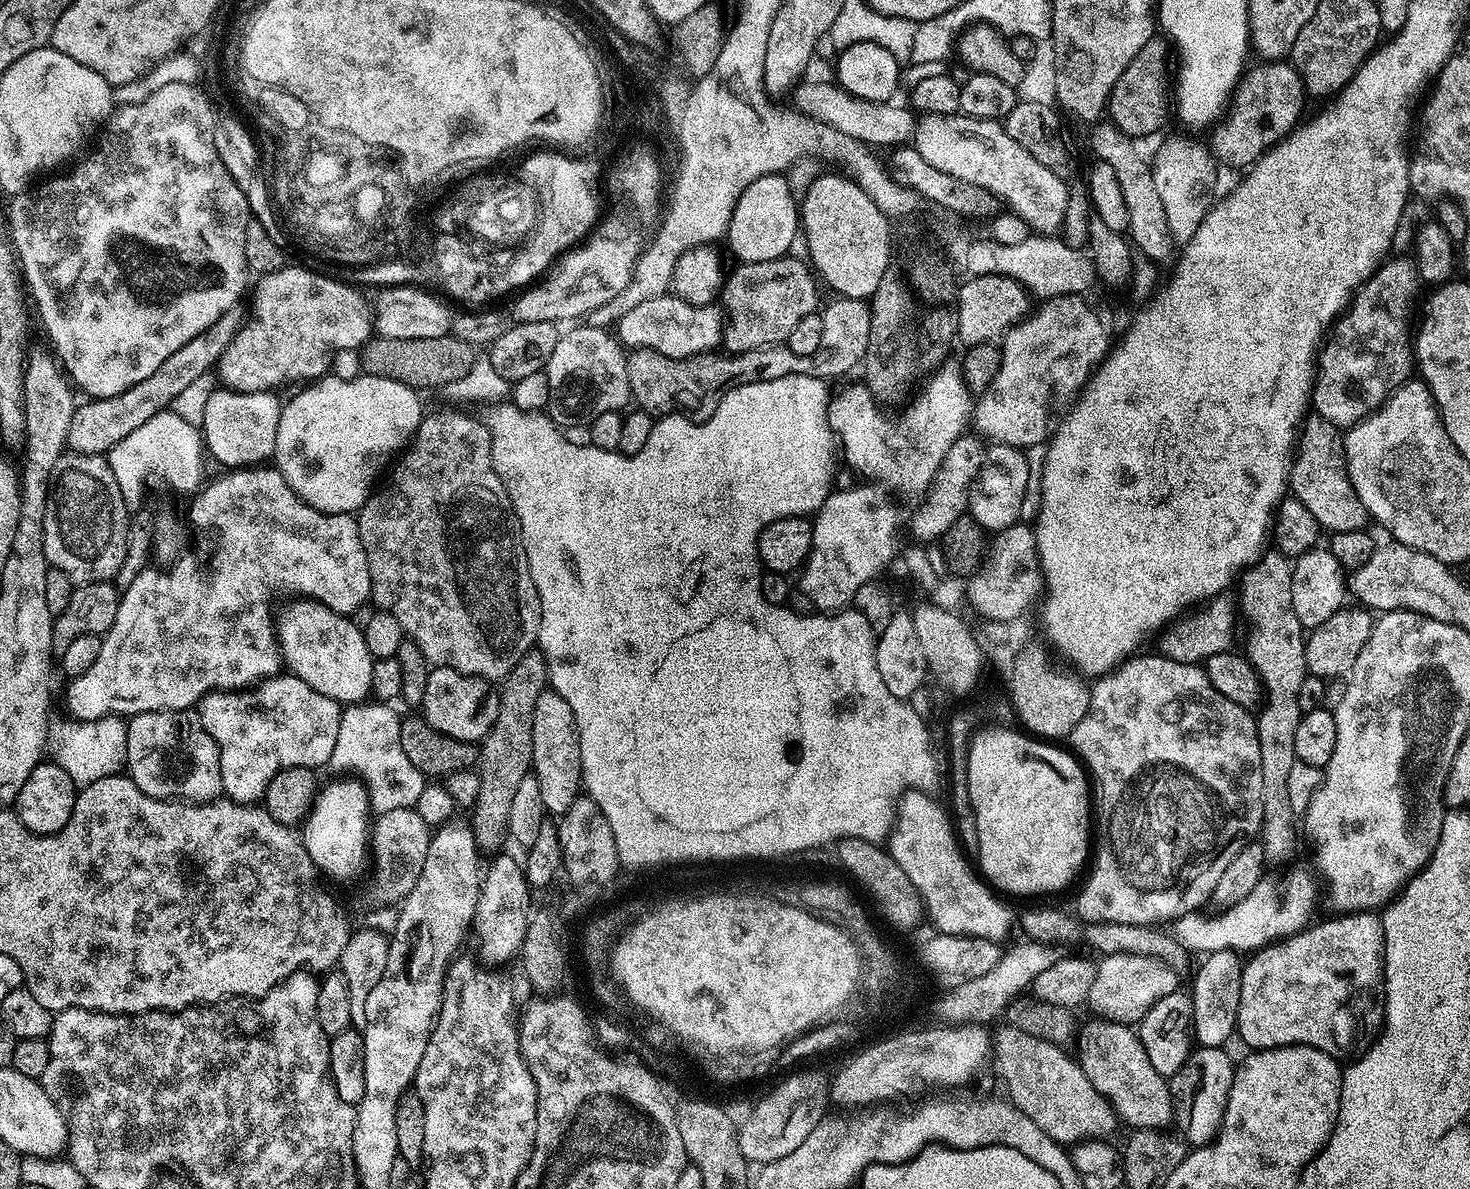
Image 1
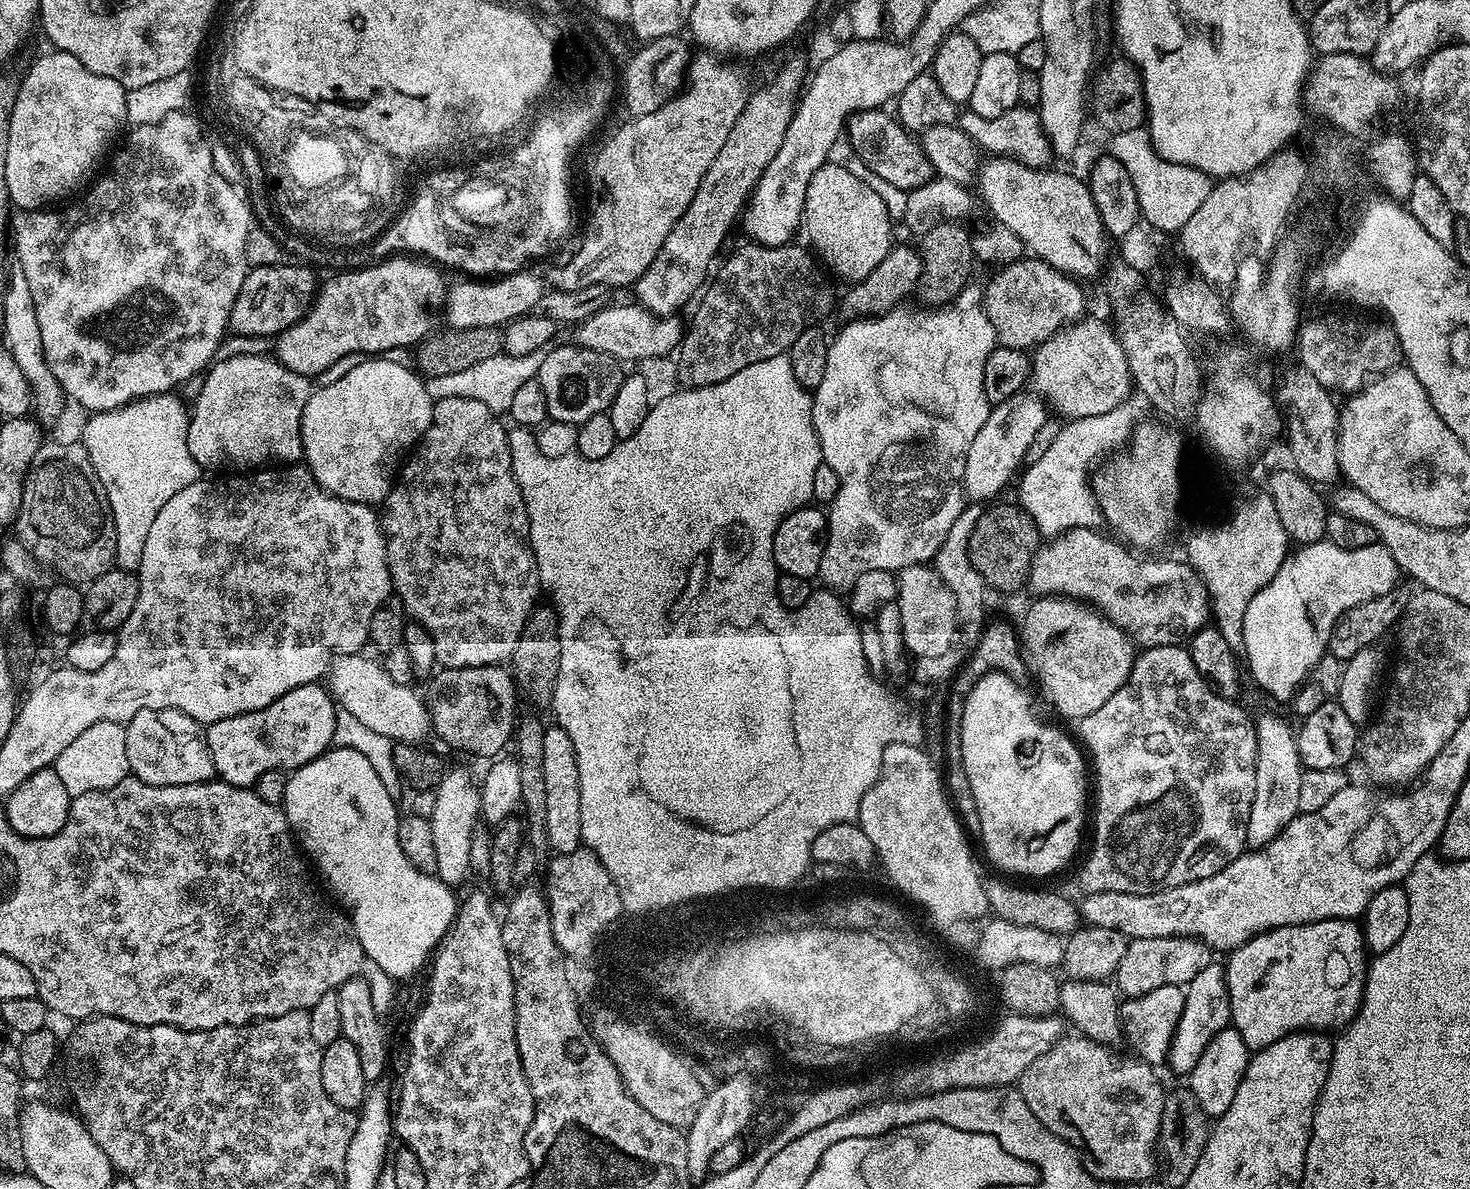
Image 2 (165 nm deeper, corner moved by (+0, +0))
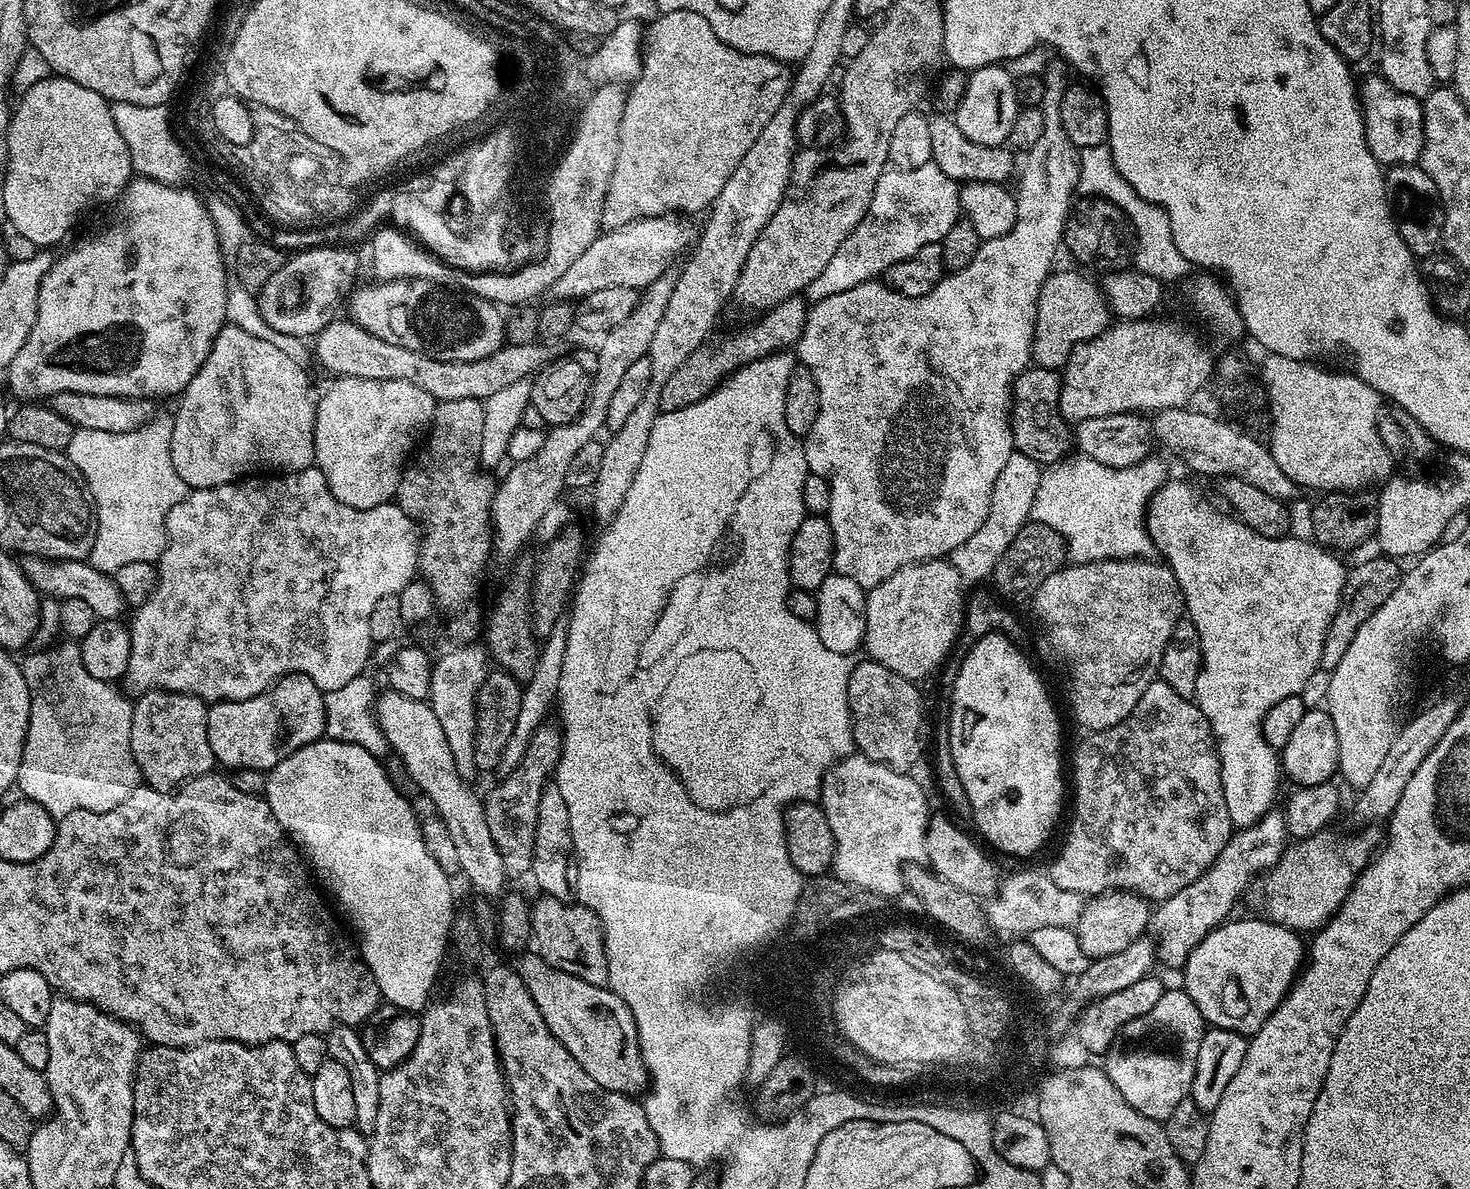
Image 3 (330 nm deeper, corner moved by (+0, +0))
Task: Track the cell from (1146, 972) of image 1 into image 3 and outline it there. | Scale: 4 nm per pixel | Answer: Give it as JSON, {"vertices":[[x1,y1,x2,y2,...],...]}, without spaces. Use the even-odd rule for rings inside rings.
{"vertices":[[1280,810,1267,812,1257,824,1233,831,1212,865,1194,882,1190,882,1190,886,1186,886,1178,894,1163,901,1157,907,1160,908,1157,912,1155,909,1150,924,1154,932,1156,928,1157,934,1160,935,1159,959,1165,960,1176,970,1183,969,1184,962,1188,954,1194,950,1194,946,1202,942,1206,934,1210,934,1217,926,1229,919,1228,911,1235,906,1236,899,1247,888,1248,879,1256,875,1259,877,1274,867,1289,843,1287,822,1284,820,1283,811]]}

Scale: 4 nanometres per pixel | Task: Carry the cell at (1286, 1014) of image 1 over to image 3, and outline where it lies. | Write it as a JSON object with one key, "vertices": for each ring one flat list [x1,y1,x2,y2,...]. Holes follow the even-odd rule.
{"vertices":[[1267,918,1229,919,1210,934,1206,934,1206,938,1202,938,1202,942,1198,942,1194,950,1188,954,1182,969,1184,975,1182,988,1188,992,1194,1005,1211,1027,1241,1034,1254,1034,1283,1003,1302,971,1302,965,1306,960,1306,944,1300,940,1303,939,1292,929,1273,924]]}

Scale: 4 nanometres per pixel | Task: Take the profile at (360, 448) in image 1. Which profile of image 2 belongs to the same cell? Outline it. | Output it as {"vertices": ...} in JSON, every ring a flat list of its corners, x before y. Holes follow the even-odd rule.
{"vertices":[[392,358,361,359,361,364,325,388,315,389,300,419,303,459,317,484,338,498,369,506,383,505,397,479,402,457,432,421,434,400,426,394,424,380,411,367,403,368,398,361,388,359]]}

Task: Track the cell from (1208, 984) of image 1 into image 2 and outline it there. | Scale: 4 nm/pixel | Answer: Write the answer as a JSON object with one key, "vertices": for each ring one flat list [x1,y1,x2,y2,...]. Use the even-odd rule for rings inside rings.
{"vertices":[[1218,962,1200,970,1186,986,1182,1018,1176,1027,1176,1034,1171,1042,1168,1064,1178,1073,1189,1075,1206,1046,1222,1030,1228,1028,1232,1021,1227,971],[1220,964,1220,965,1219,965]]}

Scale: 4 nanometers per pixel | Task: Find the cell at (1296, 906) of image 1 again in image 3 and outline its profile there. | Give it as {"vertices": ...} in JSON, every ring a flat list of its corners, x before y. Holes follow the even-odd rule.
{"vertices":[[1325,830,1314,834,1305,840,1289,843,1280,856,1280,861,1274,867,1268,869,1264,880,1264,908,1267,919,1273,924,1280,924,1284,928,1290,928,1297,934,1311,933,1319,930,1335,916,1337,910,1344,905,1344,900,1352,892,1356,885,1356,879,1373,859,1378,848,1376,836,1372,832,1360,832,1349,840,1339,840,1331,836,1331,831]]}

